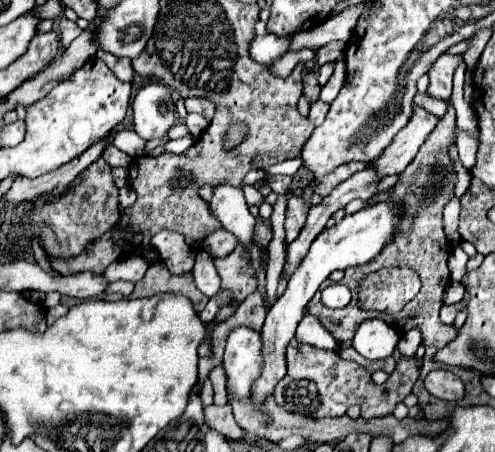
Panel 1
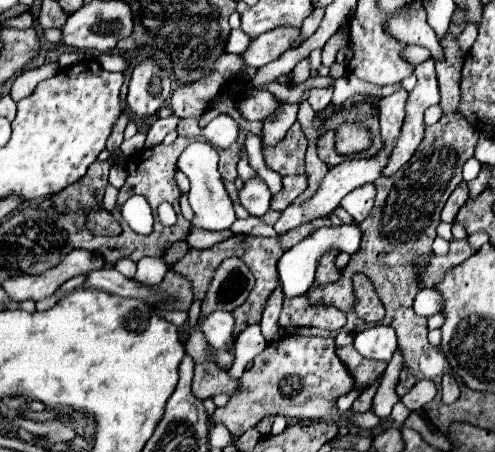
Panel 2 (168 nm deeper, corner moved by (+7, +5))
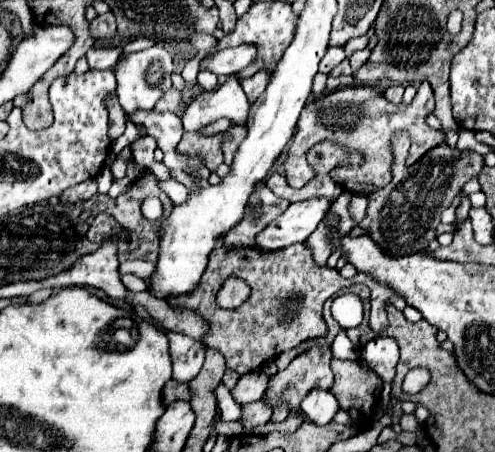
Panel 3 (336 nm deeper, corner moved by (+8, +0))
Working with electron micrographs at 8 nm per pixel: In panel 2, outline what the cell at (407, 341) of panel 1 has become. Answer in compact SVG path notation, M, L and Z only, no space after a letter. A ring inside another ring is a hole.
M397 350L395 356L393 356L393 360L389 362L389 366L387 366L387 370L385 370L385 374L383 374L383 380L381 380L379 388L377 388L377 394L375 394L375 398L373 398L373 408L371 408L371 412L373 412L375 416L379 416L381 420L389 418L393 406L401 400L401 398L397 396L397 392L395 392L395 386L397 386L397 382L399 382L401 366L403 366L403 356L401 356L401 352Z

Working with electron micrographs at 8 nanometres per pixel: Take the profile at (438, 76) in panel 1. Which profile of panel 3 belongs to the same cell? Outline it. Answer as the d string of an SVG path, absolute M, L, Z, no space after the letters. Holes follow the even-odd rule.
M422 81L418 87L418 93L414 97L414 101L410 105L388 105L388 101L382 97L380 89L374 87L346 87L346 89L338 89L334 93L322 95L320 99L314 99L310 103L306 103L304 113L298 119L298 131L292 139L292 145L288 149L288 159L284 163L286 167L286 177L288 183L292 187L302 187L306 185L312 177L314 171L310 169L310 165L306 165L306 151L322 141L322 139L334 139L338 143L342 143L348 149L354 151L362 151L366 155L364 165L356 167L356 169L332 169L330 177L334 179L334 183L338 183L340 187L346 187L352 193L372 193L384 185L388 185L392 181L392 153L390 153L390 139L400 133L406 131L412 139L412 147L406 159L406 165L416 163L428 149L432 149L434 145L440 145L442 141L442 133L434 131L426 125L426 115L434 109L434 91L430 87L428 81Z

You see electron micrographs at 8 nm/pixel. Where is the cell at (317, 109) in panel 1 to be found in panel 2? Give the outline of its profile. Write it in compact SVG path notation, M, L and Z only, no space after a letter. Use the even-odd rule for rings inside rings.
M333 86L329 88L313 88L309 94L309 104L313 106L315 112L325 110L327 104L331 104L331 94L333 94Z

